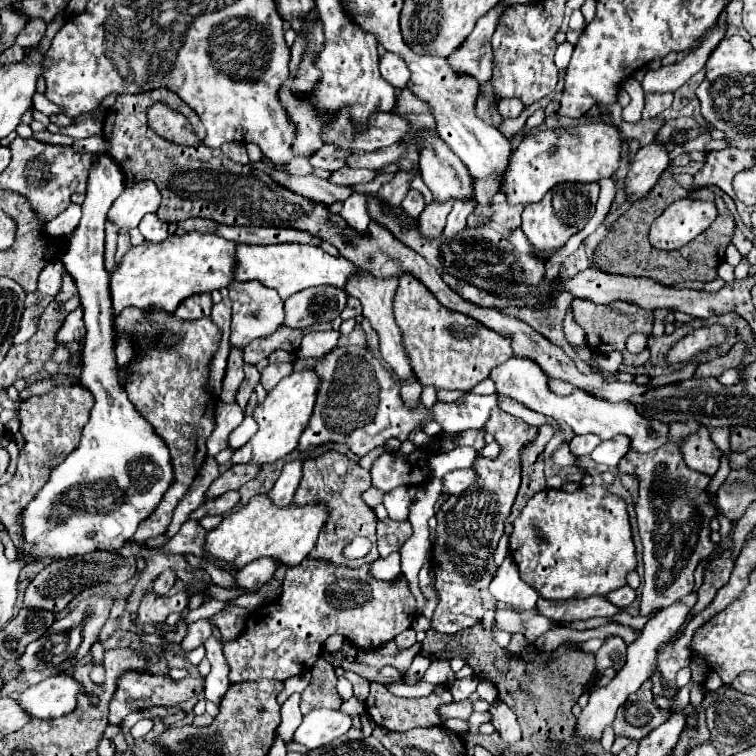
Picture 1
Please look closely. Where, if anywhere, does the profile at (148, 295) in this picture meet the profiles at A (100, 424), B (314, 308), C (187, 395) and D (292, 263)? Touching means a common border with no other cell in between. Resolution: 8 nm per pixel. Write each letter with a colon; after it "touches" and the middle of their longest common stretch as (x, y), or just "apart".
A: touches (110, 296)
B: apart
C: touches (144, 311)
D: touches (234, 261)

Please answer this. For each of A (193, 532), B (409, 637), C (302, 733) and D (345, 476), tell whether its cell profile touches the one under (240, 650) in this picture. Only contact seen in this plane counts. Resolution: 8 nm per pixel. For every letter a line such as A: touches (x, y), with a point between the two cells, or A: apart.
A: apart
B: touches (401, 632)
C: apart
D: touches (323, 561)

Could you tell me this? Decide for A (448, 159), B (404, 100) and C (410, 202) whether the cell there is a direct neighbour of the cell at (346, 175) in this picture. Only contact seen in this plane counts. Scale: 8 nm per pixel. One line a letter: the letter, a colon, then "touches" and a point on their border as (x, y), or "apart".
A: apart
B: apart
C: apart

